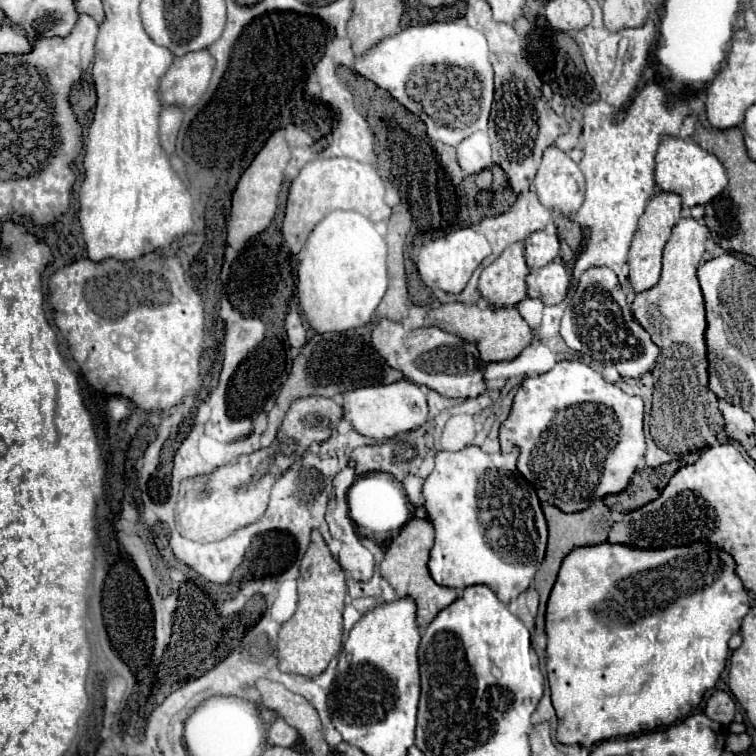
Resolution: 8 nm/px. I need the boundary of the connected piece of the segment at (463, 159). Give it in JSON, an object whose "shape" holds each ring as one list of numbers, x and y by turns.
{"shape":[[477,132,457,146,457,162,465,174,479,174,493,164,487,132]]}

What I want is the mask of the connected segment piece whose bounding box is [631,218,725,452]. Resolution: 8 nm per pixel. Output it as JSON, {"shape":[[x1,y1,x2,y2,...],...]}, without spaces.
{"shape":[[681,218,673,228,673,234,663,250,661,280,635,296,631,308,639,324,651,334,661,354,657,368,653,370,655,394,649,420,649,432,653,440,663,440,663,450,671,448,671,436,679,444,679,436,695,432,703,444,711,446,717,440,717,432,723,430,725,420,719,412,719,400,709,388,707,376,707,344,705,344,705,304,701,286,697,280,697,266,705,252,705,240,709,228,695,218]]}

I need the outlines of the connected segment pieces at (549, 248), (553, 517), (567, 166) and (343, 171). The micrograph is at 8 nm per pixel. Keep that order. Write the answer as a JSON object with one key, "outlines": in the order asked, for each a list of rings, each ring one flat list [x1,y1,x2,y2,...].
{"outlines":[[[533,232,525,240,525,260,529,268,541,268,559,256,559,240,555,234]],[[595,500,587,510,581,510,581,512,573,512,573,514,565,514,561,512,559,508,551,506,551,504,543,504,543,514,545,514,545,520,547,520,548,526,548,544,545,553,545,560,539,568,539,572,535,574,535,580,533,580,533,586,535,590,539,592,539,614,537,614,537,628,539,632,543,632,543,608,547,604,547,598,549,598,549,592,555,584,555,578,557,578,557,572,559,572,559,566,563,562,563,558,579,548,579,546,595,546,595,544,601,544,607,540,607,534,613,526,613,518,611,518,611,510,603,504,603,500]],[[551,146,547,152,543,152,543,160,533,184,541,204,559,210,565,216,573,216,583,202,583,172,569,158,569,154,557,146]],[[321,158,305,164,299,176,291,182,285,220,283,220,283,238,293,254,301,250,309,232,315,224,333,210,355,210,367,216,373,222,387,220,391,216,391,208,383,200,385,186,381,176,375,172,371,164,363,164,351,158]]]}

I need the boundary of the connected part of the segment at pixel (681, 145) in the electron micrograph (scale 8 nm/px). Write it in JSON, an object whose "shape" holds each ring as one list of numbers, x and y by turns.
{"shape":[[665,136,657,150,657,166,655,166,655,178,657,186,663,192,679,194,683,200,683,206,697,206,711,202,717,194,723,192,727,186,727,174,723,164,717,160,717,156,703,150,697,142,685,140,685,138,671,138]]}

